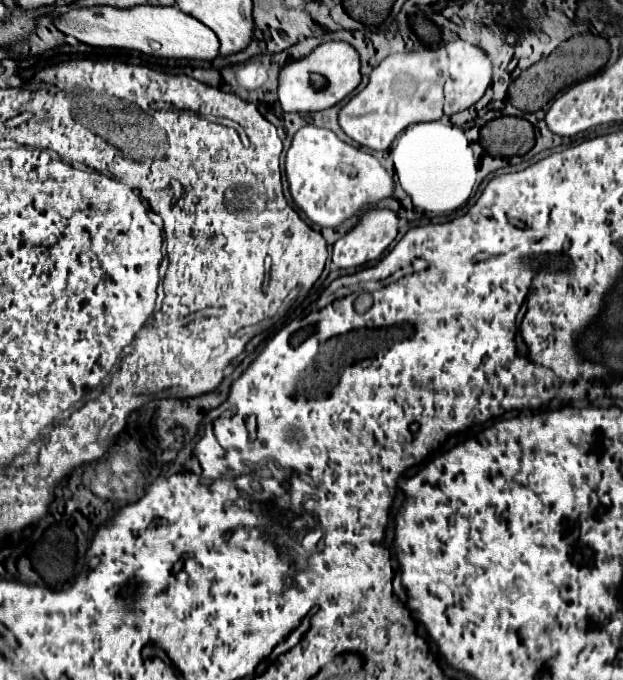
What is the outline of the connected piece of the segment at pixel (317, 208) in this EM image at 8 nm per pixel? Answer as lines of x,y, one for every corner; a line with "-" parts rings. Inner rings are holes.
302,127
286,153
286,179
294,203
322,227
338,227
368,205
392,195
392,177
370,153
340,141
330,129

